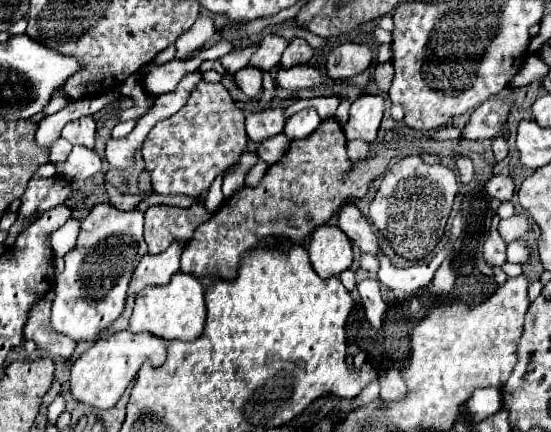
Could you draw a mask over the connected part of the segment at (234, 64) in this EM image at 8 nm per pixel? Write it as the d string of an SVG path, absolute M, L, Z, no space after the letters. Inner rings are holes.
M258 45L252 47L244 47L244 49L236 49L234 53L228 53L224 57L220 57L220 63L224 65L224 69L230 74L234 74L238 70L247 67L250 61L250 55L256 51Z

